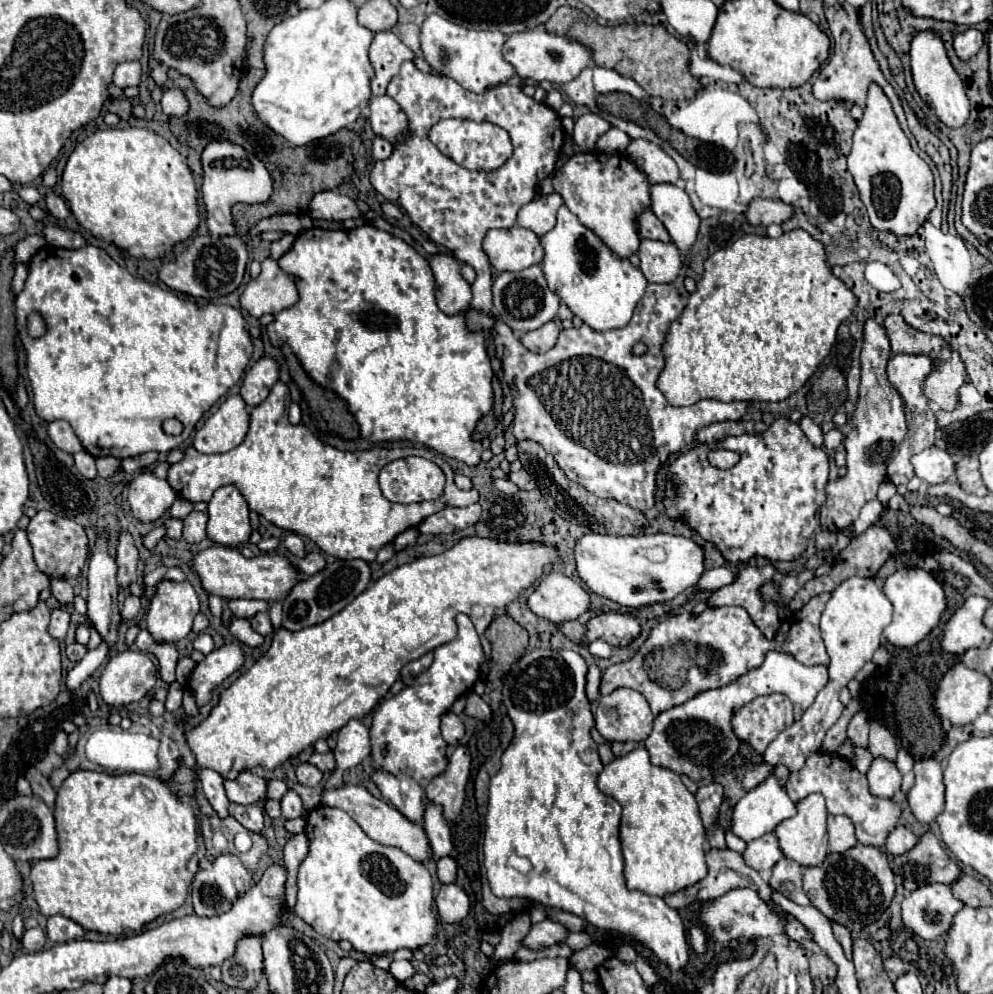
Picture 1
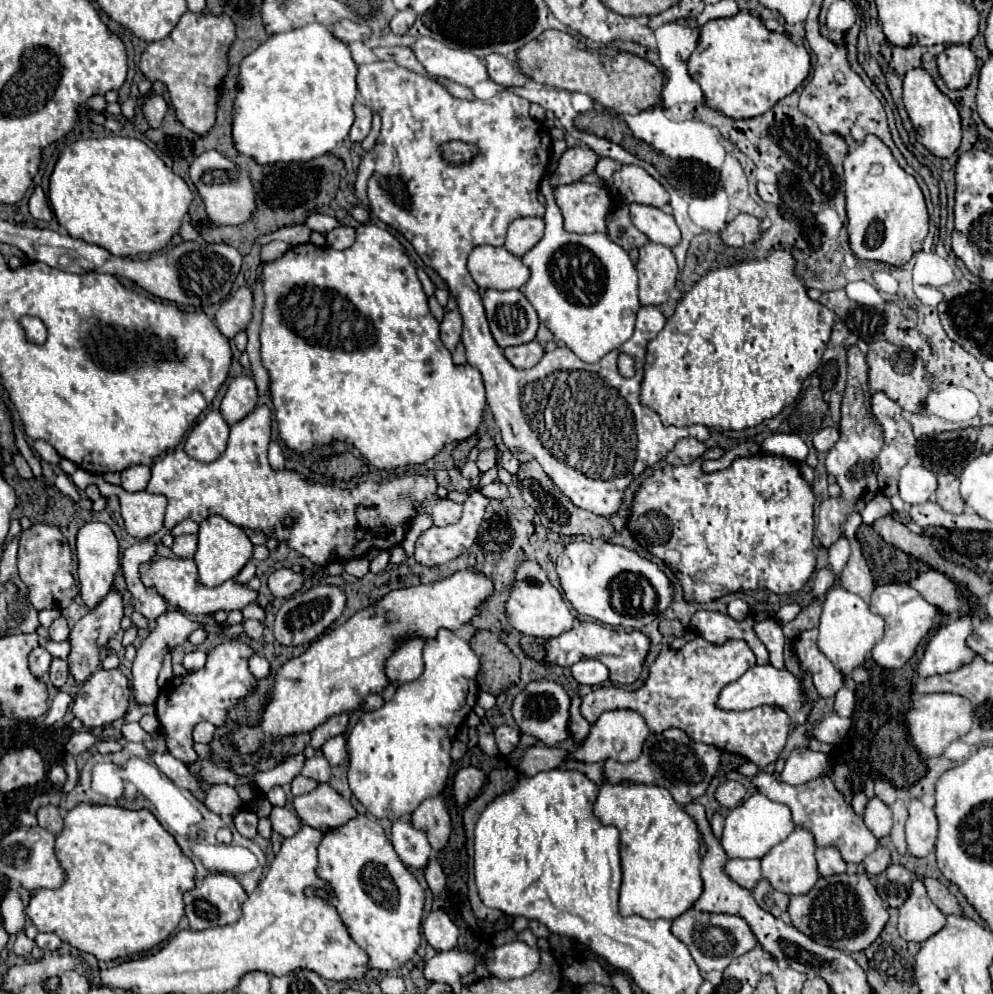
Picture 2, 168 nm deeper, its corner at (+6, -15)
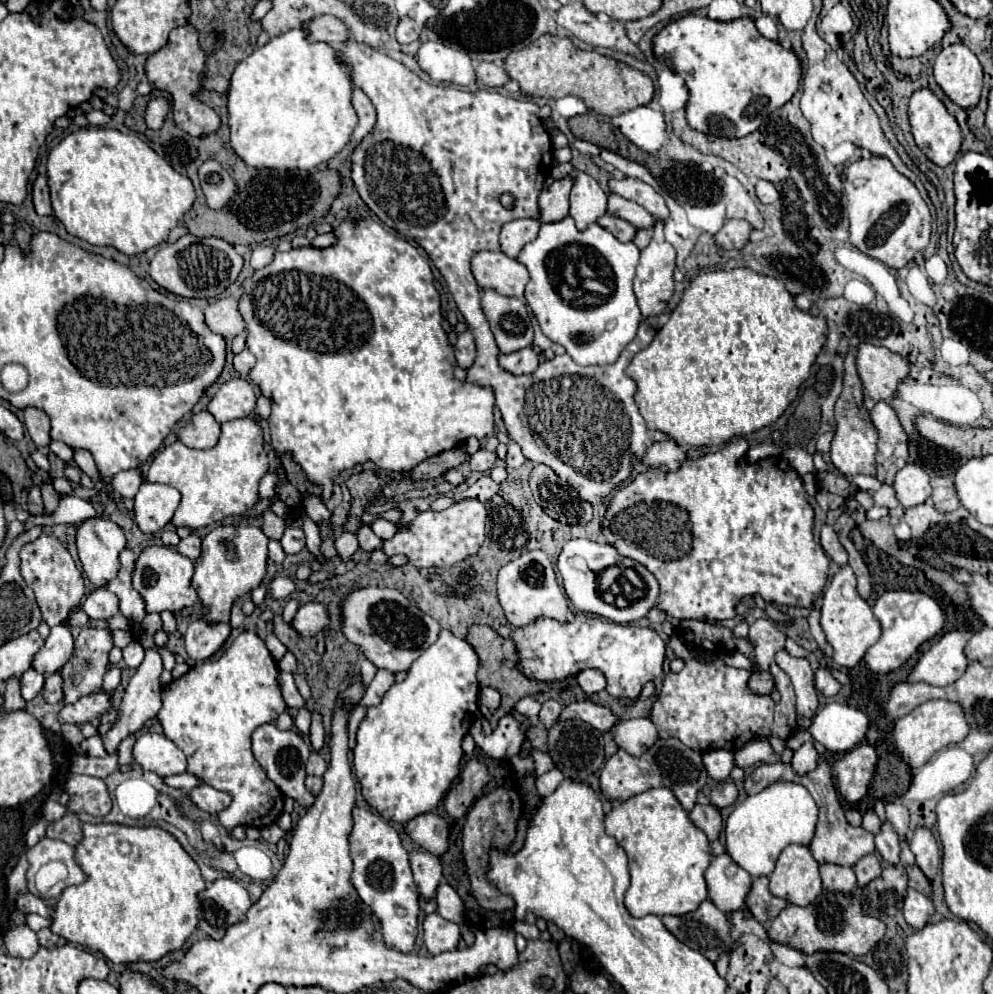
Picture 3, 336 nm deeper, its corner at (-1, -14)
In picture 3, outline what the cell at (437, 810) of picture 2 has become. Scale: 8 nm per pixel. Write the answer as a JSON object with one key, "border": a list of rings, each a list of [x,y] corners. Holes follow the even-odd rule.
{"border":[[[437,813],[417,815],[407,823],[405,831],[417,845],[433,855],[443,855],[449,849],[449,825]]]}

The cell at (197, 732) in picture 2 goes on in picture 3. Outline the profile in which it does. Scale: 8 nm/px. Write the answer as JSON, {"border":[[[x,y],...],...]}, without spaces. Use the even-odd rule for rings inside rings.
{"border":[[[265,723],[255,729],[251,751],[255,755],[255,761],[265,769],[267,777],[291,799],[295,799],[303,807],[311,807],[315,803],[315,795],[309,793],[303,785],[305,781],[305,763],[309,759],[311,747],[305,743],[305,739],[295,731],[279,731],[273,723]]]}

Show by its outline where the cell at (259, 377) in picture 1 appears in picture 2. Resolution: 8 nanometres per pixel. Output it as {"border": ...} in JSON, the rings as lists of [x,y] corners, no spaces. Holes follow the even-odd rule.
{"border":[[[238,376],[228,384],[226,394],[220,402],[220,412],[228,424],[234,424],[248,416],[256,408],[256,404],[258,392],[254,380],[248,376]]]}

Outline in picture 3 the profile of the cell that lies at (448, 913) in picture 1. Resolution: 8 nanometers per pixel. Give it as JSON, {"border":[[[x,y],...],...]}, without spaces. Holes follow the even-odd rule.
{"border":[[[439,913],[425,917],[423,935],[425,935],[425,945],[431,955],[439,955],[443,951],[455,949],[461,939],[459,925],[443,919]]]}

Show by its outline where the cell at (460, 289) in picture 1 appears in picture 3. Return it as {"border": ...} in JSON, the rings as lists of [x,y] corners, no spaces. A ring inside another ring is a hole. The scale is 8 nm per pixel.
{"border":[[[469,329],[459,333],[459,337],[457,337],[455,359],[457,359],[459,367],[471,367],[475,361],[475,341],[473,341],[473,335]]]}

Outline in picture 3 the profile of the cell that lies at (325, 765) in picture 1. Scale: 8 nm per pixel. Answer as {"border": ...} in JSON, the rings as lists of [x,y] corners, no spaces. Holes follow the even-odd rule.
{"border":[[[311,753],[309,761],[307,761],[307,775],[323,775],[327,771],[329,763],[319,755],[319,753]]]}

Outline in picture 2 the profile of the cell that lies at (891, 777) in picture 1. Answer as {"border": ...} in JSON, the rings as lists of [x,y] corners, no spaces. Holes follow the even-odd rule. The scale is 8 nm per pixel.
{"border":[[[872,798],[866,806],[864,822],[866,822],[868,830],[880,840],[880,838],[888,836],[892,830],[892,812],[884,802],[880,802],[878,798]]]}

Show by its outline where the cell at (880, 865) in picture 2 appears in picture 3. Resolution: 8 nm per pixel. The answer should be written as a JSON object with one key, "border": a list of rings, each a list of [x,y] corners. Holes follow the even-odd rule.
{"border":[[[871,853],[871,855],[865,855],[863,859],[859,859],[859,863],[853,867],[855,869],[855,875],[857,875],[857,883],[863,887],[867,885],[869,881],[877,879],[881,875],[881,859],[877,853]]]}

